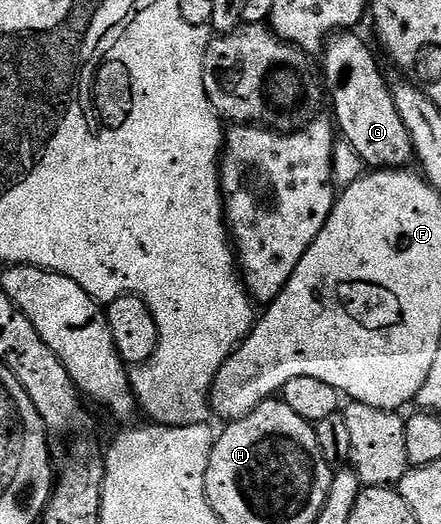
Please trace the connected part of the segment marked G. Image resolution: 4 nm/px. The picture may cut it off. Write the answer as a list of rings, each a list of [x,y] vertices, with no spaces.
[[[340,32],[331,37],[322,52],[322,78],[327,89],[331,91],[330,106],[336,109],[335,125],[342,135],[343,141],[349,142],[362,156],[365,167],[368,168],[404,168],[413,161],[412,141],[410,132],[406,132],[406,124],[402,124],[402,116],[398,116],[398,108],[394,108],[394,96],[390,82],[384,79],[380,71],[380,62],[374,51],[368,47],[364,38],[359,38],[356,32]]]

